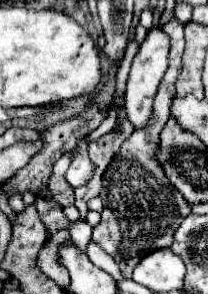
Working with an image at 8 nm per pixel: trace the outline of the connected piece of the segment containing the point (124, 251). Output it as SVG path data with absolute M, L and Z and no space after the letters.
M173 16L167 24L159 26L171 38L169 50L169 68L157 88L155 106L153 106L153 122L145 130L135 130L127 142L121 144L119 154L109 162L103 174L103 188L101 188L101 222L93 228L93 240L115 258L123 278L131 278L133 268L141 262L143 256L151 254L153 250L171 246L173 234L177 226L189 216L191 206L179 194L179 190L169 184L161 164L157 162L157 144L159 132L163 130L165 122L169 120L169 102L175 94L175 80L181 72L181 56L183 56L183 24Z

